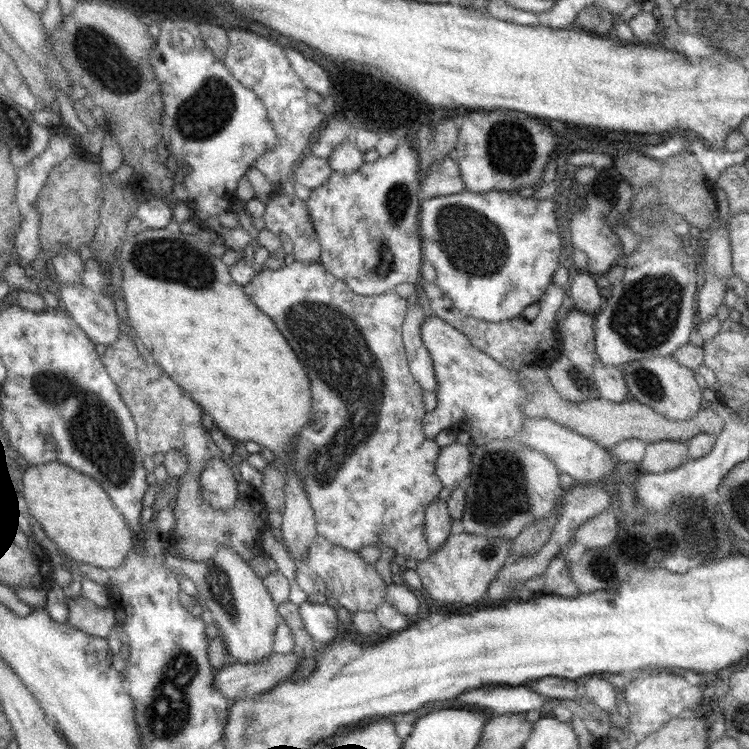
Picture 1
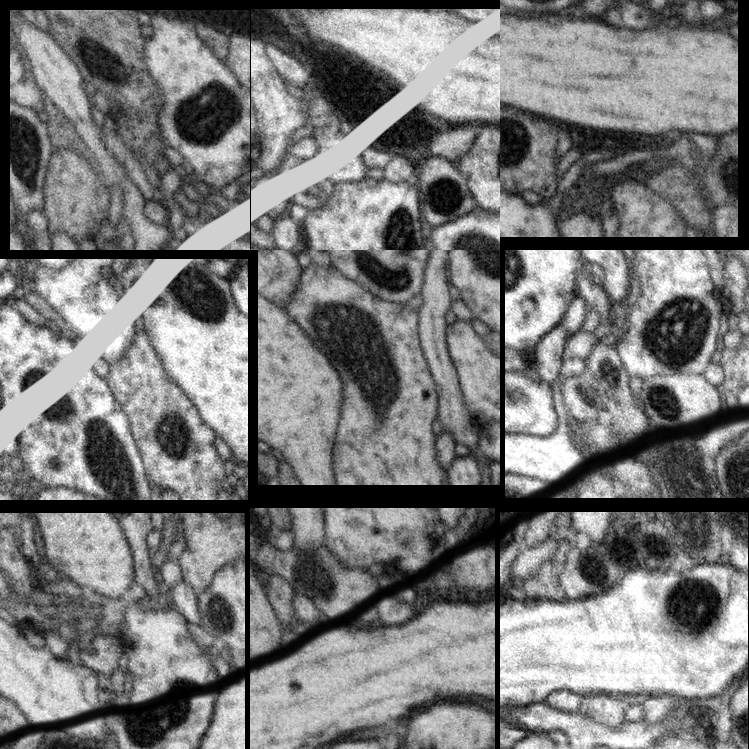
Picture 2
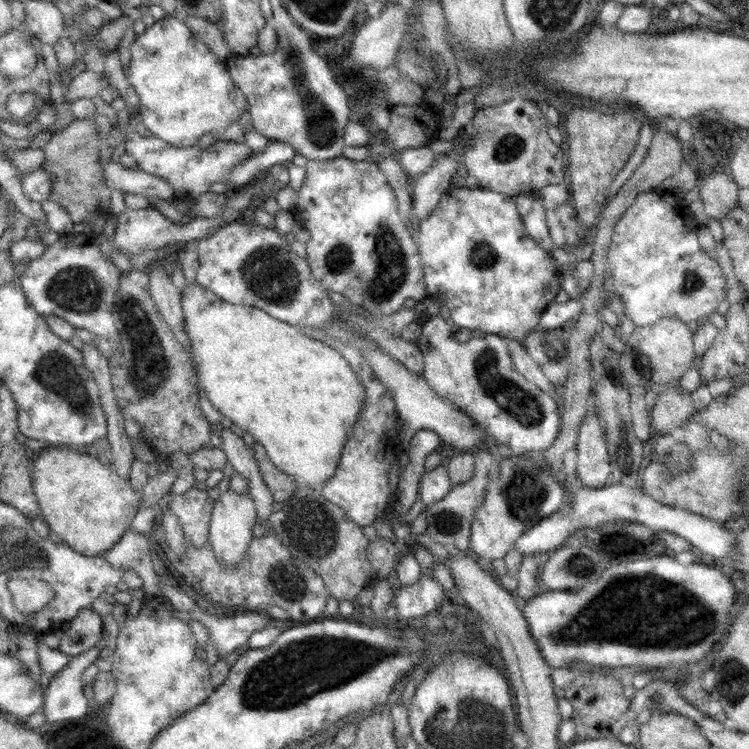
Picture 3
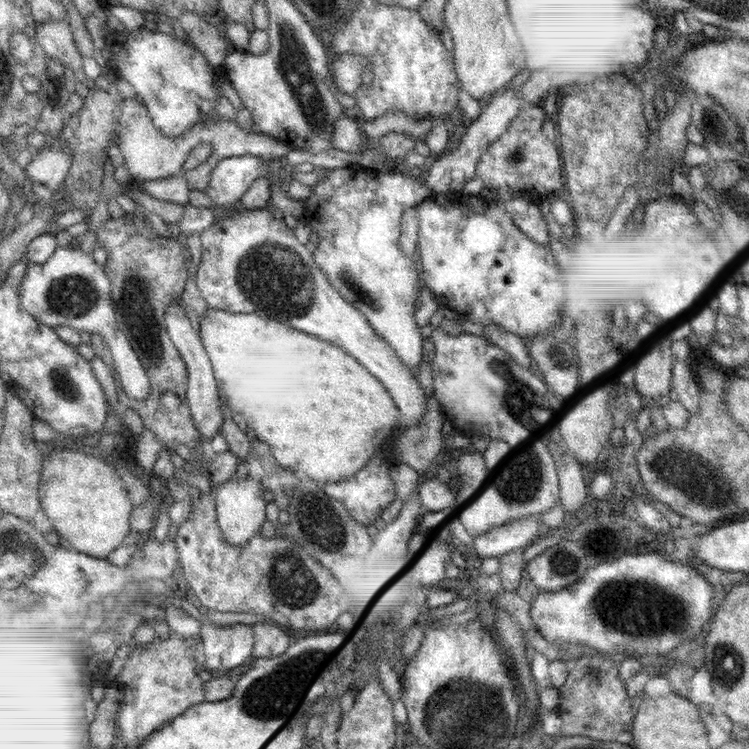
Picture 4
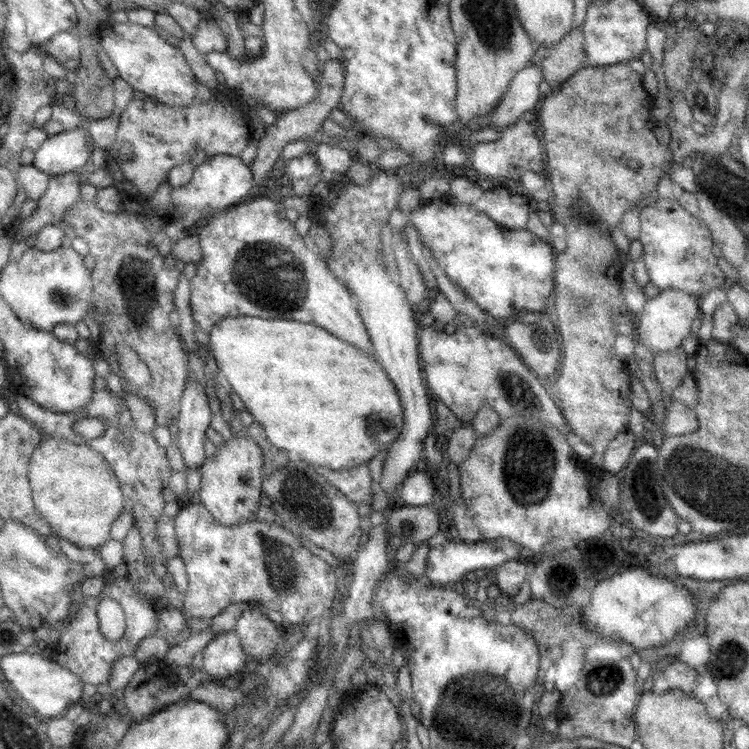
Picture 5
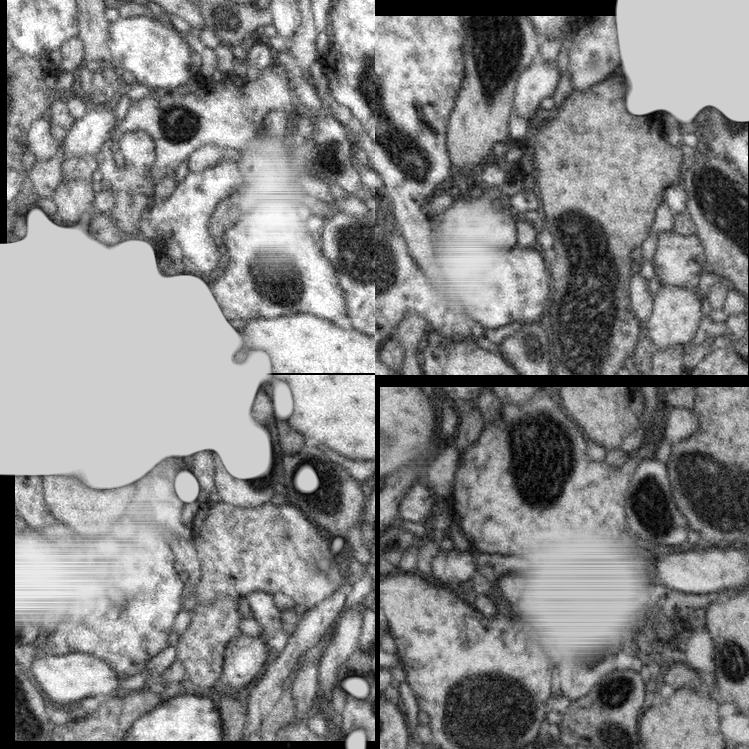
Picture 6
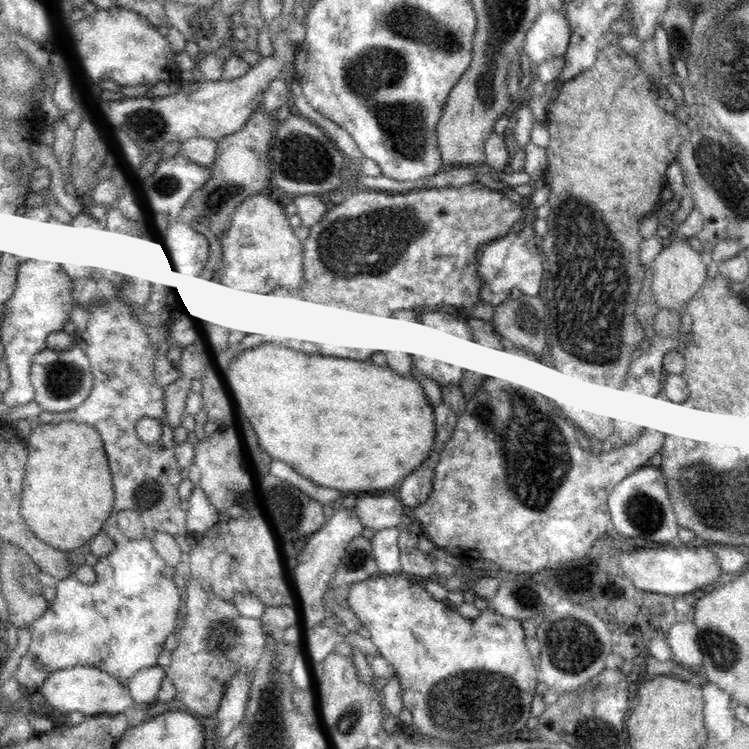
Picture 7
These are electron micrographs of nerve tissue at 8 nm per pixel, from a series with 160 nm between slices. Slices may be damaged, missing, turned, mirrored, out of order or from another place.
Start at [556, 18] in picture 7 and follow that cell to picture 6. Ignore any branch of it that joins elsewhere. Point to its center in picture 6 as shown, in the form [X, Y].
[538, 81]

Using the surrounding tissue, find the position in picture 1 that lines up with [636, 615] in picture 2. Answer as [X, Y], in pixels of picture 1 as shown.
[633, 602]

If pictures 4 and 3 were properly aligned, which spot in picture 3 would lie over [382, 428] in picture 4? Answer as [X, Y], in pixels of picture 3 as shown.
[374, 420]

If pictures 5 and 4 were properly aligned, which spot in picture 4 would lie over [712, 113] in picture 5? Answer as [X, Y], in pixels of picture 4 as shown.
[720, 120]

